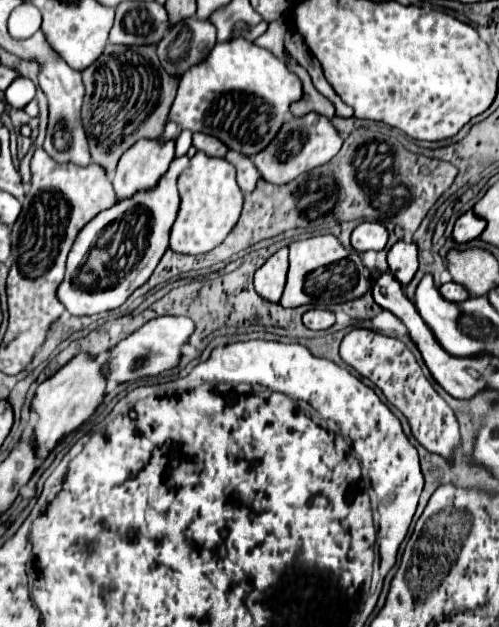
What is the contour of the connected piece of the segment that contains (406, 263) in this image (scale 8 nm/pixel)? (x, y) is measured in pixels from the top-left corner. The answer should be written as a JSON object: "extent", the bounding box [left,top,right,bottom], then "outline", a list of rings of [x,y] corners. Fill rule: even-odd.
{"extent":[388,242,418,286],"outline":[[[396,242],[388,252],[388,266],[402,286],[410,284],[418,268],[418,250],[414,242]]]}

